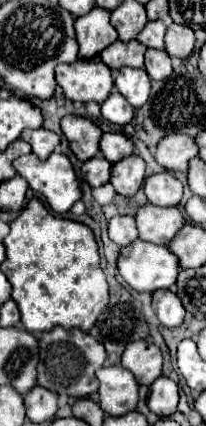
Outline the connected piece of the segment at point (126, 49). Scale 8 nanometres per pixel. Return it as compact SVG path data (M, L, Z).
M134 39L134 41L128 41L128 43L116 41L114 45L106 47L106 49L100 53L100 59L102 59L110 69L142 67L142 65L144 65L144 53L146 53L146 47L144 47L142 43L138 43L136 39Z

